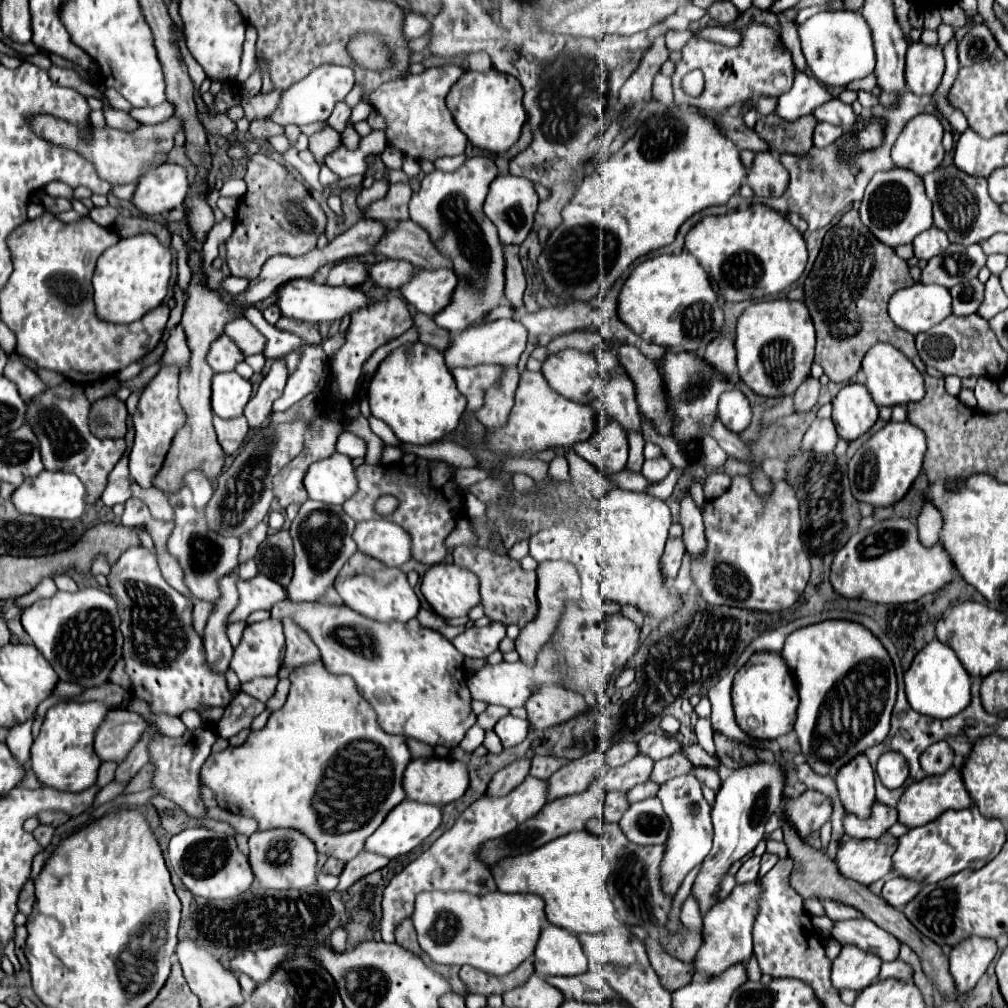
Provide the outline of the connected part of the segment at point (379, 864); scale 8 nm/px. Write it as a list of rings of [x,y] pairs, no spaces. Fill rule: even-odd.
[[[359,852],[359,856],[355,856],[353,860],[349,860],[339,876],[339,886],[337,890],[345,890],[349,888],[353,882],[357,882],[359,878],[375,872],[375,870],[381,870],[383,866],[389,864],[389,858],[385,856],[379,856],[379,854],[373,854],[373,852]]]

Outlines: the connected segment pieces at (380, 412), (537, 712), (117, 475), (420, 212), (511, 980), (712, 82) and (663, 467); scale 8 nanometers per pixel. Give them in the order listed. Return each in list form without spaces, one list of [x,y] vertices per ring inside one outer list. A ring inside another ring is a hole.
[[[421,342],[405,344],[397,350],[393,350],[375,372],[371,384],[369,384],[369,406],[371,414],[383,422],[389,424],[393,434],[399,438],[399,442],[409,444],[431,444],[453,432],[459,424],[461,414],[465,412],[465,396],[457,390],[457,384],[447,370],[443,362],[443,354],[431,346],[425,346]]]
[[[543,686],[525,704],[527,720],[533,728],[543,730],[561,724],[587,710],[587,702],[579,692],[565,686]]]
[[[125,454],[121,462],[109,472],[101,500],[105,506],[115,506],[117,502],[127,502],[129,498],[131,498],[131,476],[127,470],[127,454]]]
[[[487,156],[469,158],[455,172],[435,170],[421,182],[419,192],[413,192],[409,200],[409,218],[419,224],[429,236],[437,250],[453,262],[459,286],[453,292],[449,306],[433,316],[435,324],[449,330],[461,332],[481,322],[489,312],[501,306],[505,294],[505,258],[495,226],[483,214],[483,202],[489,184],[497,178],[497,166]]]
[[[527,958],[517,970],[505,976],[493,976],[483,970],[477,970],[473,966],[463,966],[459,976],[467,984],[469,992],[491,996],[491,994],[505,994],[511,988],[521,986],[529,976],[533,974],[533,958]]]
[[[751,20],[747,26],[739,28],[739,32],[743,40],[735,48],[727,48],[699,38],[691,38],[683,46],[681,60],[675,64],[675,74],[673,74],[675,104],[693,106],[703,114],[719,114],[731,106],[743,106],[751,102],[755,96],[779,98],[783,92],[791,90],[795,78],[795,64],[779,32],[769,24],[757,20]],[[691,70],[701,70],[705,76],[705,90],[697,98],[687,96],[681,90],[681,80]]]
[[[661,456],[661,458],[655,458],[655,460],[645,460],[645,464],[643,464],[643,470],[641,470],[641,474],[649,480],[649,482],[661,482],[663,478],[667,478],[667,474],[673,470],[673,466],[671,466],[671,462],[665,458],[665,456]]]

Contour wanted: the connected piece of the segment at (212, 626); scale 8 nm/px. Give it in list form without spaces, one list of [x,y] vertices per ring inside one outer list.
[[[225,576],[219,586],[221,586],[221,598],[215,602],[213,612],[207,620],[207,628],[205,628],[205,658],[209,668],[215,674],[225,674],[229,670],[229,662],[233,656],[233,648],[229,644],[229,638],[225,634],[225,622],[227,622],[227,614],[231,612],[231,608],[235,608],[237,604],[237,588],[235,588],[235,580],[237,576]]]

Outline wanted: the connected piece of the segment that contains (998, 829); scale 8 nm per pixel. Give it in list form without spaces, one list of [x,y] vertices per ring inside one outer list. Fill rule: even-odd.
[[[971,804],[971,808],[945,812],[943,816],[939,816],[939,820],[933,820],[931,824],[913,828],[907,834],[903,834],[893,854],[893,870],[899,876],[915,880],[923,886],[935,884],[965,868],[983,868],[1001,850],[1005,840],[1007,834],[1003,824],[999,820],[983,818],[979,808]]]

